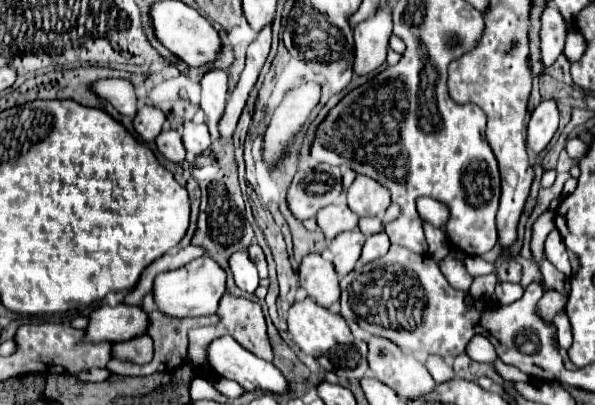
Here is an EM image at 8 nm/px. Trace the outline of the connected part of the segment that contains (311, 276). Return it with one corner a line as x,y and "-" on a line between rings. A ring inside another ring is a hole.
307,255
299,269
299,283
313,301
329,309
339,301
339,277
331,261
325,261
321,255

